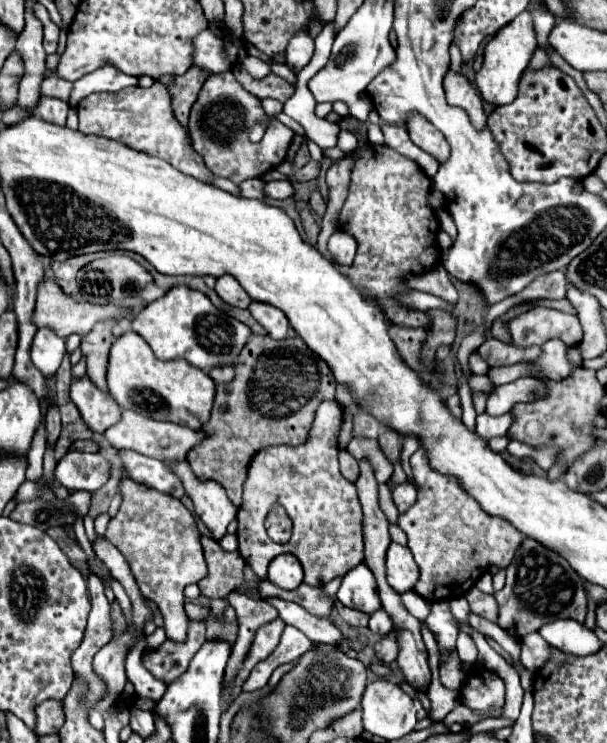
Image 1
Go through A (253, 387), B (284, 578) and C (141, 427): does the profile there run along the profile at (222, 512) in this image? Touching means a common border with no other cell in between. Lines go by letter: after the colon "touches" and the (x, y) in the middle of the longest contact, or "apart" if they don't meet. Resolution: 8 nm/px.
A: touches (211, 480)
B: apart
C: touches (174, 460)

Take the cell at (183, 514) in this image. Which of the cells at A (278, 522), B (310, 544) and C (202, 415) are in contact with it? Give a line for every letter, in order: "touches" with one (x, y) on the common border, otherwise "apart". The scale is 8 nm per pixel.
A: apart
B: apart
C: apart

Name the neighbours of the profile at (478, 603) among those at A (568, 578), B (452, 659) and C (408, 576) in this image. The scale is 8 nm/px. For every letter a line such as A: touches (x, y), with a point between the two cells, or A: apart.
A: touches (498, 607)
B: apart
C: apart

